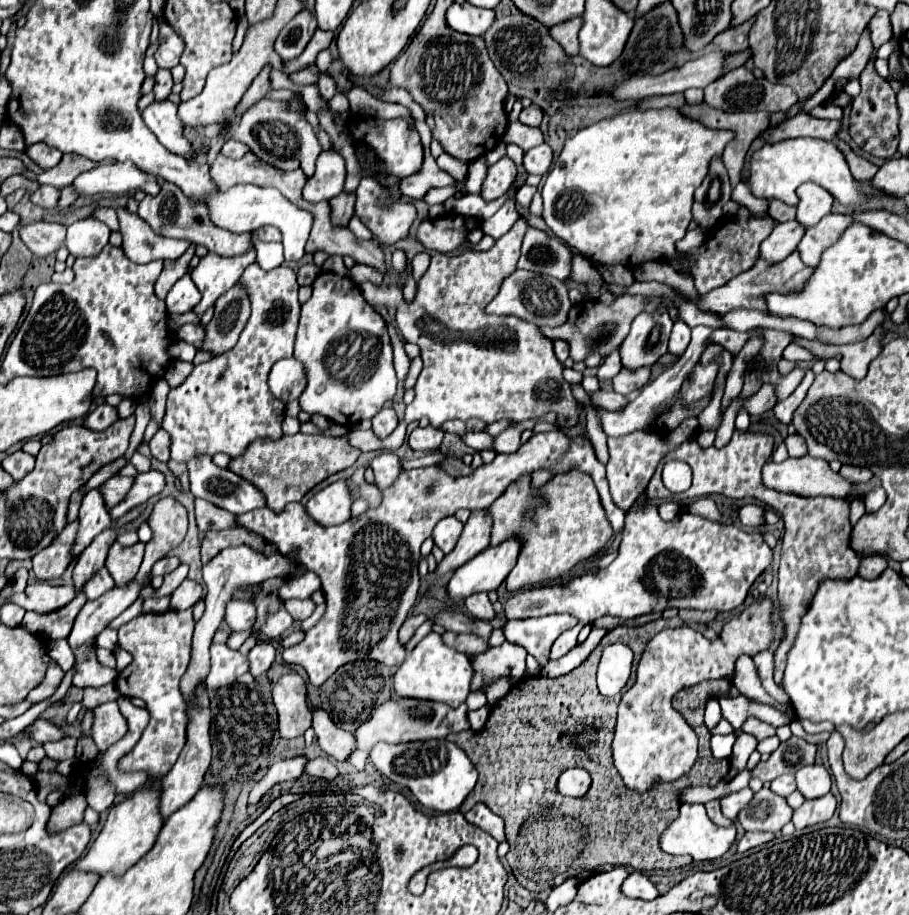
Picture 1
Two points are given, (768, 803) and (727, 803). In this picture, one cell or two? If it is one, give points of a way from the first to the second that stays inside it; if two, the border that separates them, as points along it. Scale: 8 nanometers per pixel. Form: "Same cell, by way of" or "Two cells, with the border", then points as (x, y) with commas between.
Two cells, with the border (735, 820), (738, 812), (752, 800), (753, 793)

